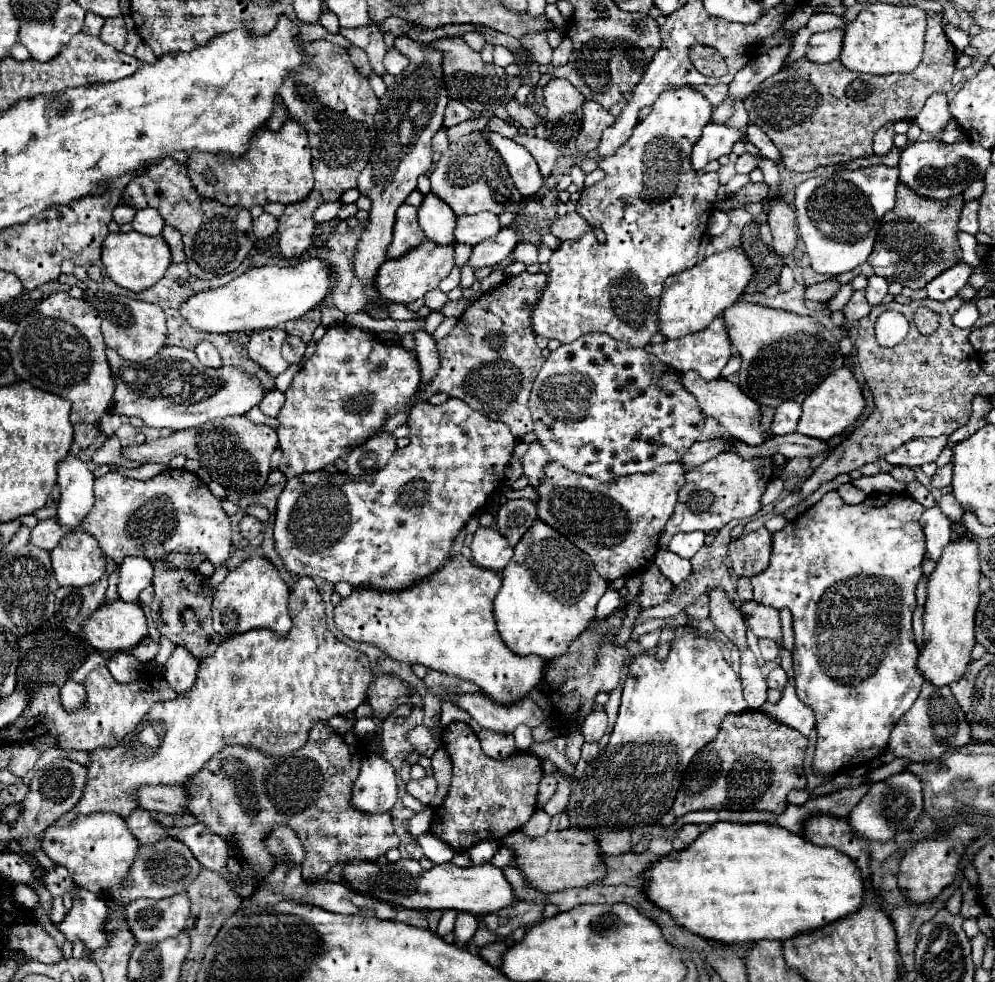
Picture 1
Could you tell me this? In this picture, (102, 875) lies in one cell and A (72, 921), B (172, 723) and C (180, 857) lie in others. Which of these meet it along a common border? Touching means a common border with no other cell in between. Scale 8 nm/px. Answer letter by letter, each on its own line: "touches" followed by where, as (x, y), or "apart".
A: touches (92, 891)
B: touches (87, 814)
C: touches (127, 872)

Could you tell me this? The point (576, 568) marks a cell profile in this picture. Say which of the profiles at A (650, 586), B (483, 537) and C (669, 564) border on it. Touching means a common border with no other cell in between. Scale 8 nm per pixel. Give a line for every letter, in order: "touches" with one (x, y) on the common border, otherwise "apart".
A: apart
B: touches (509, 560)
C: apart

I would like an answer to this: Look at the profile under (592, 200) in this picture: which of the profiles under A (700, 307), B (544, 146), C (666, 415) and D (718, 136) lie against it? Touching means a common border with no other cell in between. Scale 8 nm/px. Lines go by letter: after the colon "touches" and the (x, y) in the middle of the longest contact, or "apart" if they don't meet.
A: touches (661, 292)
B: apart
C: touches (609, 335)
D: touches (691, 149)

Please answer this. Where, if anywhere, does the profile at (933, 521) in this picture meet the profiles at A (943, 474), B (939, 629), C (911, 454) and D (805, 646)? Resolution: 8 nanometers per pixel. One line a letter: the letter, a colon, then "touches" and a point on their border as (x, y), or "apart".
A: apart
B: touches (942, 549)
C: apart
D: touches (923, 533)

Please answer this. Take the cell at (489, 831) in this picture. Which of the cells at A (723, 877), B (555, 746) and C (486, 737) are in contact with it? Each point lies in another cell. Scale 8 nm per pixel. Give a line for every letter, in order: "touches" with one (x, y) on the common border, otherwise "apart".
A: apart
B: touches (534, 754)
C: touches (488, 755)

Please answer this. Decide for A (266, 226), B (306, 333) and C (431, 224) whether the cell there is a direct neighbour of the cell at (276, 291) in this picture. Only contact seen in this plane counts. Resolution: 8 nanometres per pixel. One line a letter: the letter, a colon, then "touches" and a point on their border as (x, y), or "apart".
A: apart
B: touches (299, 317)
C: apart

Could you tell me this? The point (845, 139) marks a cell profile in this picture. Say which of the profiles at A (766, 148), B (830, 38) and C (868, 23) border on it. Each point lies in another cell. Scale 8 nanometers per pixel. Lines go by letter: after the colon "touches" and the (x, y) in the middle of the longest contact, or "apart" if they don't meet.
A: touches (768, 137)
B: touches (820, 62)
C: touches (895, 72)

